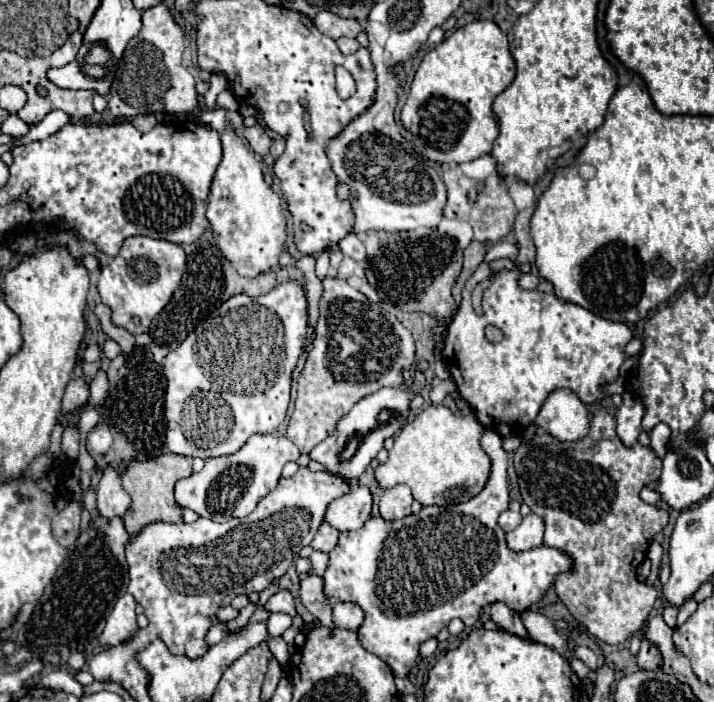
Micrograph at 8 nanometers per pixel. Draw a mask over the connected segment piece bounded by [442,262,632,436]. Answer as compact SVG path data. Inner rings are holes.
M488 262L478 266L464 286L462 304L448 326L442 350L442 360L460 396L470 402L480 424L500 436L524 434L546 396L556 388L574 390L584 404L602 400L604 388L620 376L626 344L632 340L632 330L626 322L600 318L574 302L560 300L556 294L524 290L518 284L520 278L518 268L494 272ZM488 278L492 282L482 296L484 316L476 316L472 292ZM486 326L500 328L504 338L498 344L490 344L484 338Z

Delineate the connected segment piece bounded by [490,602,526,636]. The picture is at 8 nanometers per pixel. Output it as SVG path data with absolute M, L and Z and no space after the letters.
M494 602L494 604L490 606L490 616L492 616L492 620L494 620L498 626L502 626L504 630L508 630L510 634L526 636L526 628L524 628L520 616L518 616L514 610L510 610L504 602Z

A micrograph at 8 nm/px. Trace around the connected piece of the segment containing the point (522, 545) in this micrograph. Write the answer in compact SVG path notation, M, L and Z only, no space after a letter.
M530 512L516 530L506 534L510 550L520 552L520 550L530 550L530 548L540 546L544 542L544 530L546 528L544 528L542 518L538 518L534 512Z

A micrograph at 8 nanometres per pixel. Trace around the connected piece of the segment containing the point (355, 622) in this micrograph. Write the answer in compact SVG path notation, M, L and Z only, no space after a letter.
M338 602L334 604L332 612L334 612L334 624L344 630L356 632L364 622L364 610L352 602Z

